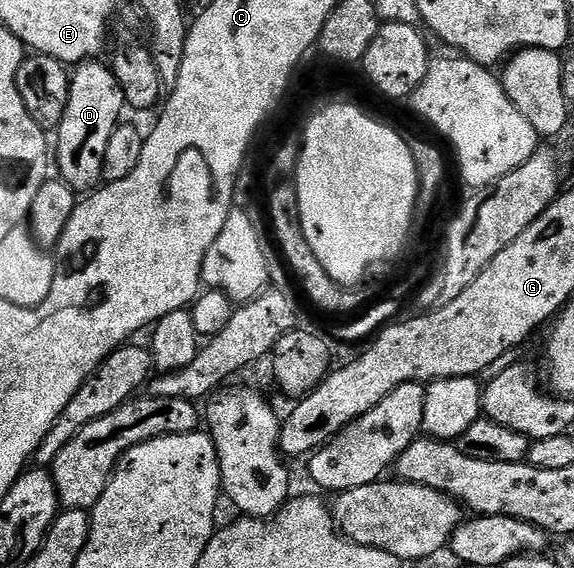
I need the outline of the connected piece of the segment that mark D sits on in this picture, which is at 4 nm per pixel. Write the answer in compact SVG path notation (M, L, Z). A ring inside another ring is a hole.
M86 62L72 69L67 106L55 129L55 168L61 171L60 179L75 193L88 193L102 183L107 142L111 142L113 132L122 119L121 111L126 111L126 108L125 95L112 67L105 65L104 68L101 62Z

